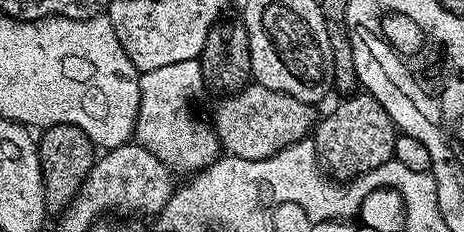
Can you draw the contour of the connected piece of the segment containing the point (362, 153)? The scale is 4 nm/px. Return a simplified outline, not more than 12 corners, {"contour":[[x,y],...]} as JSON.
{"contour":[[354,93],[316,124],[318,160],[348,181],[394,158],[387,109]]}

